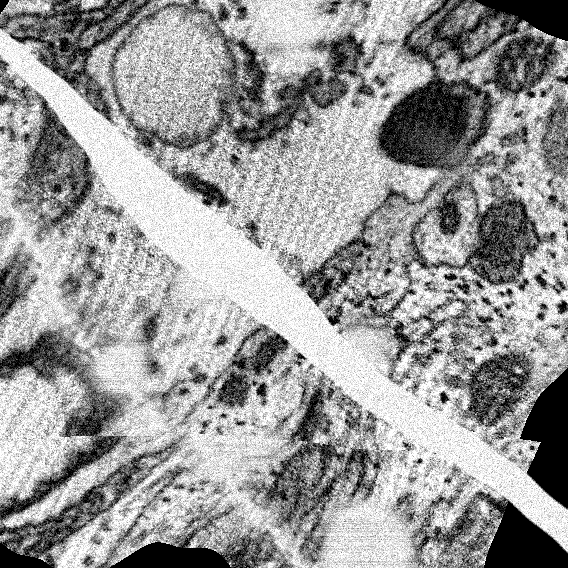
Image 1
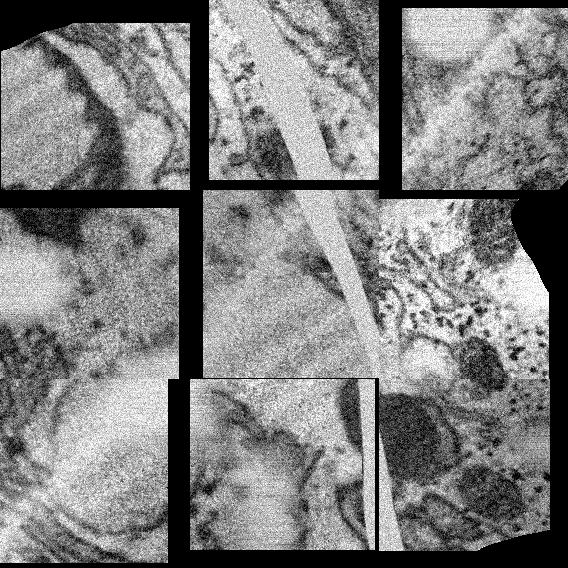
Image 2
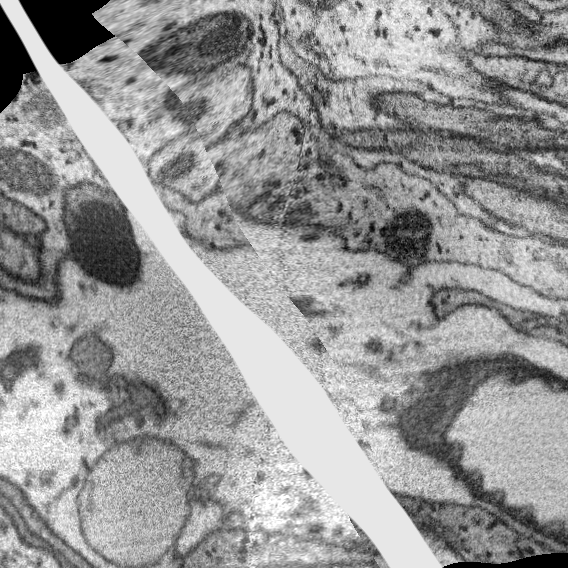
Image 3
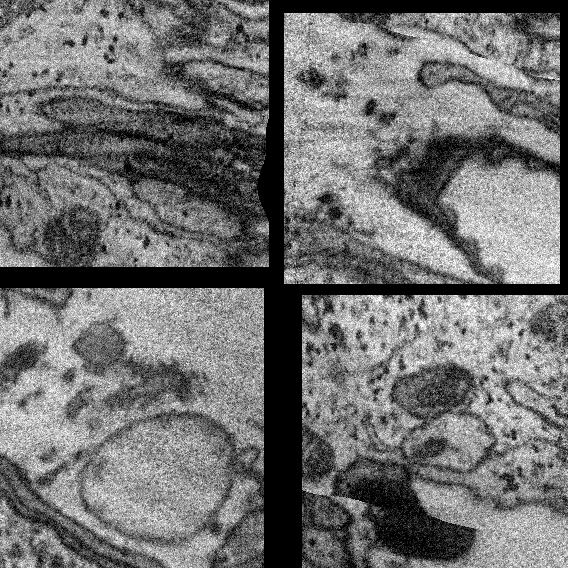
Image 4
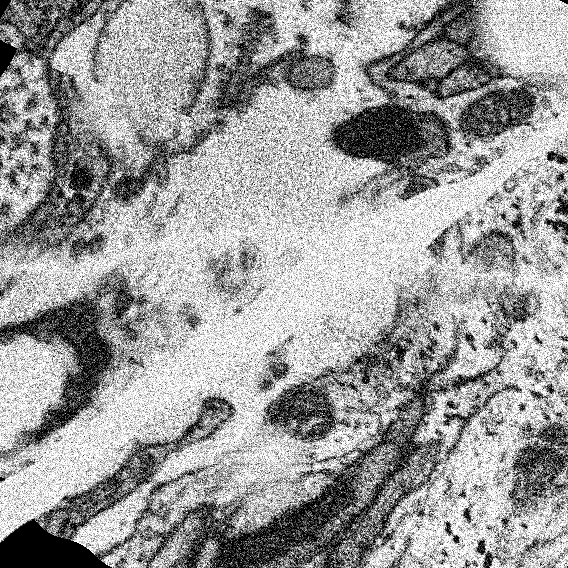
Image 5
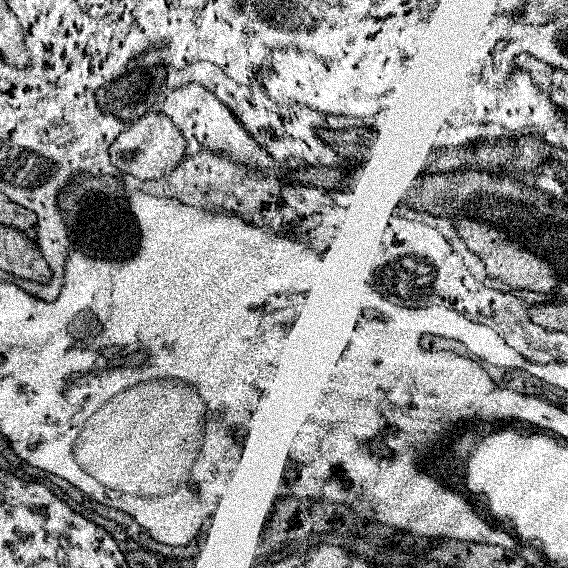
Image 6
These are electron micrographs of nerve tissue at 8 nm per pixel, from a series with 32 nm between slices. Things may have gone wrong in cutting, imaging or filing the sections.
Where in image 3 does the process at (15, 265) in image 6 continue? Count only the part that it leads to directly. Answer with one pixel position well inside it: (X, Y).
(17, 253)

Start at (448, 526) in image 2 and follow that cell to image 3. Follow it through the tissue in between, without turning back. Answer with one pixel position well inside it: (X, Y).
(11, 214)

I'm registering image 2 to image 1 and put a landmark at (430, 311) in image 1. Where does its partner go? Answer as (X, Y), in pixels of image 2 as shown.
(425, 293)

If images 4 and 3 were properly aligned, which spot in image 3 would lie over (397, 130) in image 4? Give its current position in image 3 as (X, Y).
(406, 367)

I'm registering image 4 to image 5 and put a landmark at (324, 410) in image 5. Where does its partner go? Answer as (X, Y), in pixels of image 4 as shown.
(58, 221)

